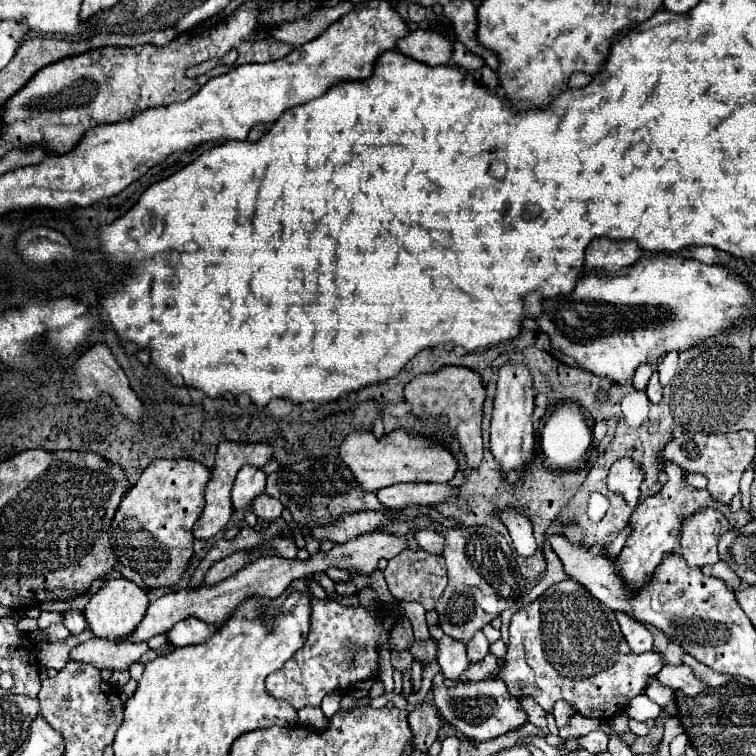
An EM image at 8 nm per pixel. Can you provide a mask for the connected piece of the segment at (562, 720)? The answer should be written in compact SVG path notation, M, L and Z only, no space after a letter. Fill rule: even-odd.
M556 701L550 713L552 713L554 719L556 719L556 727L564 727L564 725L568 723L568 719L570 719L576 711L574 711L566 701Z

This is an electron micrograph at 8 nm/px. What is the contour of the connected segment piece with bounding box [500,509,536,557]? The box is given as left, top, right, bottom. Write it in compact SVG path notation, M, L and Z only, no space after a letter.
M504 509L500 515L502 515L504 525L510 531L510 537L512 537L512 543L514 543L516 553L518 555L524 555L524 557L534 555L536 541L534 541L532 525L530 525L528 517L524 513L516 511L516 509Z

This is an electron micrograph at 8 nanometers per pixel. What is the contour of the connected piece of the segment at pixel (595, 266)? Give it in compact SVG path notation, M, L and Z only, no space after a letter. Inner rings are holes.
M594 239L586 249L584 271L618 271L642 257L642 249L634 241Z

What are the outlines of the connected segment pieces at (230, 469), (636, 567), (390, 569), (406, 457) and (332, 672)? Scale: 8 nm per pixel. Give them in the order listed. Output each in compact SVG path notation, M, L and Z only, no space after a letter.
M222 441L218 445L218 453L216 453L216 465L212 469L212 477L208 481L206 487L206 507L200 515L200 519L196 521L192 533L196 539L200 541L210 541L212 537L216 537L222 529L226 529L230 517L232 517L232 499L230 499L230 491L236 479L236 473L244 467L244 465L252 465L252 467L264 467L268 461L272 459L272 447L266 443L256 443L256 445L240 445L240 443L230 443L230 441Z
M664 461L662 463L662 471L668 475L666 485L662 487L662 491L658 495L646 499L644 503L640 503L634 509L632 519L630 519L632 531L630 531L630 535L626 539L626 545L622 547L620 555L614 559L614 567L616 567L618 575L620 575L620 579L624 579L624 585L632 593L638 593L642 587L646 587L646 583L654 577L654 571L662 563L662 559L668 553L674 553L678 549L680 531L682 531L682 517L684 515L692 515L692 513L700 511L702 507L714 507L714 509L722 511L734 527L742 527L752 519L752 515L748 511L742 511L742 509L736 515L730 513L730 505L722 505L722 503L714 501L708 495L708 491L698 491L698 489L686 487L684 473L676 463Z
M406 549L398 553L394 559L388 561L386 569L382 571L384 579L390 587L390 593L402 601L420 601L426 611L434 611L438 599L442 597L442 591L446 589L448 577L446 577L446 563L442 555L432 555L424 549Z
M398 429L378 441L370 431L350 433L340 447L342 461L354 471L356 481L366 491L378 491L394 483L446 483L456 473L456 459L430 439L408 435Z
M312 597L310 603L310 633L306 637L304 647L294 653L282 669L274 671L268 679L266 679L266 691L268 695L272 695L274 699L282 699L286 703L290 703L294 709L302 709L302 707L320 707L322 699L332 693L332 691L346 691L348 687L354 687L362 681L370 681L374 679L374 675L378 673L380 665L378 665L378 657L380 657L380 637L384 631L388 631L388 627L394 627L394 623L388 625L388 621L384 619L382 613L378 611L370 611L366 607L344 607L338 605L332 599L318 599Z

